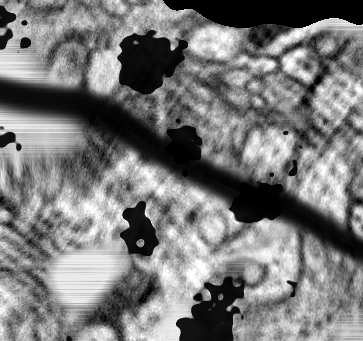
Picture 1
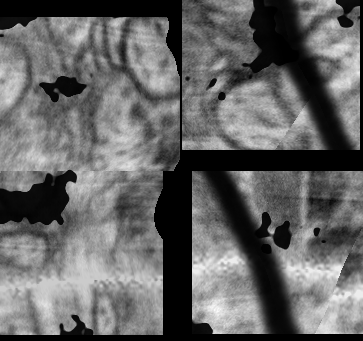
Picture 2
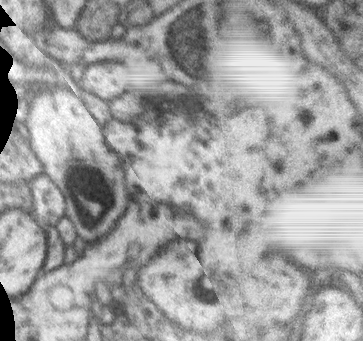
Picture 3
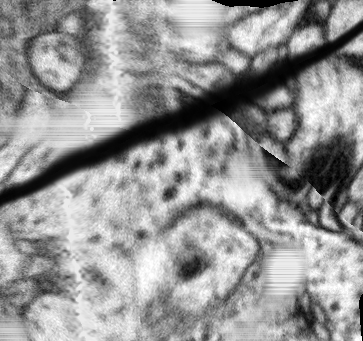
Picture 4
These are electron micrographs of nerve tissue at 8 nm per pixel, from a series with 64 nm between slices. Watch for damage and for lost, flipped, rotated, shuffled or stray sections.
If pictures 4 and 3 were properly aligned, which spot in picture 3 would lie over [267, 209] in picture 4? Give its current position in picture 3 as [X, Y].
[121, 244]

